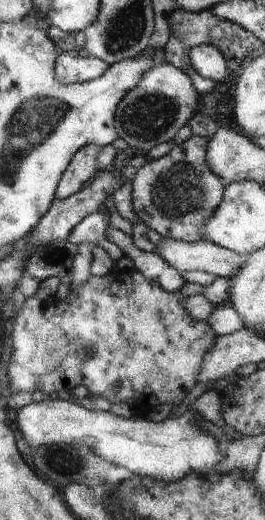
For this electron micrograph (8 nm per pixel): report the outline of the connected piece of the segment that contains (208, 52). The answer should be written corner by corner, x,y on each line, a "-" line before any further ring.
199,44
190,49
190,62
200,76
217,83
229,81
230,69
222,51
214,45

